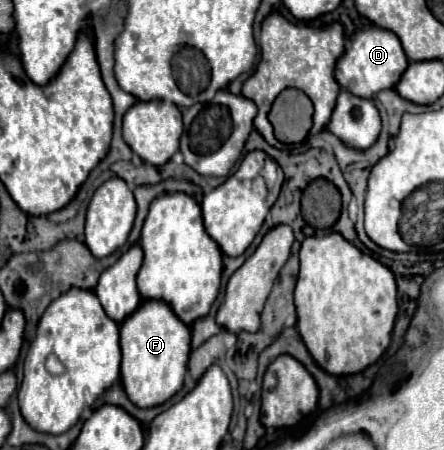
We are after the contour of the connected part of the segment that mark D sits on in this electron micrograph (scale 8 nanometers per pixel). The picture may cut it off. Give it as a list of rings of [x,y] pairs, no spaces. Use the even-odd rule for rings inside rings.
[[[369,26],[356,31],[351,37],[351,47],[337,61],[335,81],[345,91],[349,91],[357,97],[373,99],[379,91],[393,89],[399,83],[399,79],[407,67],[409,67],[409,61],[405,57],[405,51],[401,47],[399,37],[387,29]]]

